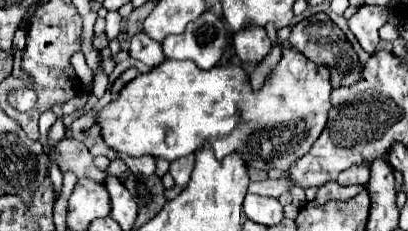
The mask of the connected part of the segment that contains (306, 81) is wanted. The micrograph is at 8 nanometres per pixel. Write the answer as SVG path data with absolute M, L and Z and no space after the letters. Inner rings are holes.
M283 48L283 58L273 68L273 74L265 80L259 92L251 90L245 72L237 66L215 66L211 70L199 70L195 62L189 60L181 62L165 60L147 74L139 74L135 80L131 80L119 92L117 100L113 100L111 104L107 104L103 110L97 112L95 120L109 148L133 158L149 154L153 158L165 158L173 162L181 156L193 154L197 148L203 146L203 142L217 146L219 142L225 140L227 142L225 154L231 154L235 150L243 152L247 166L255 166L259 170L267 168L287 170L297 158L307 154L313 142L319 138L319 134L327 124L329 110L331 110L329 70L325 70L325 66L309 62L307 56L299 54L293 48ZM239 124L241 124L241 140L231 142L229 138Z

